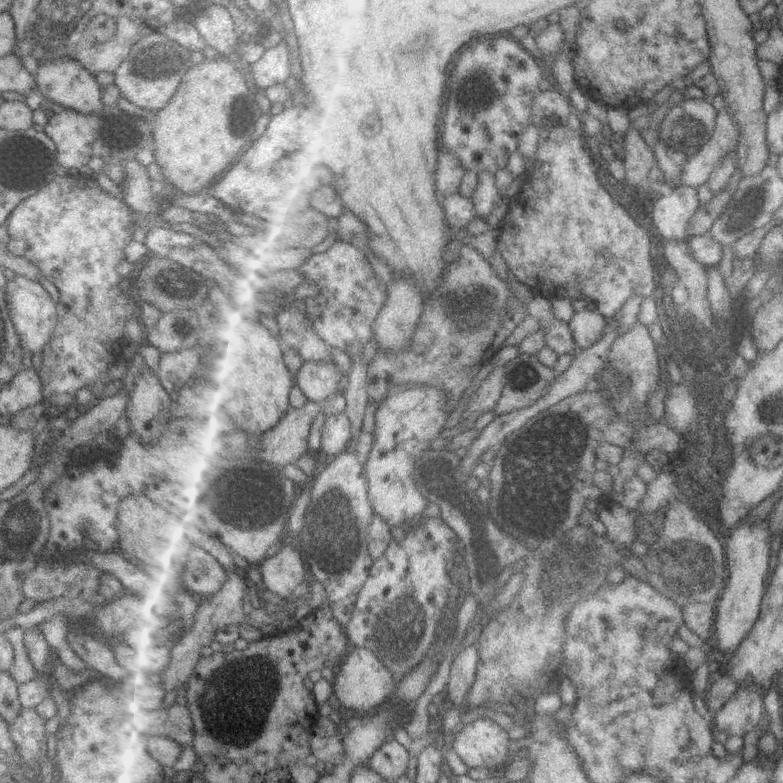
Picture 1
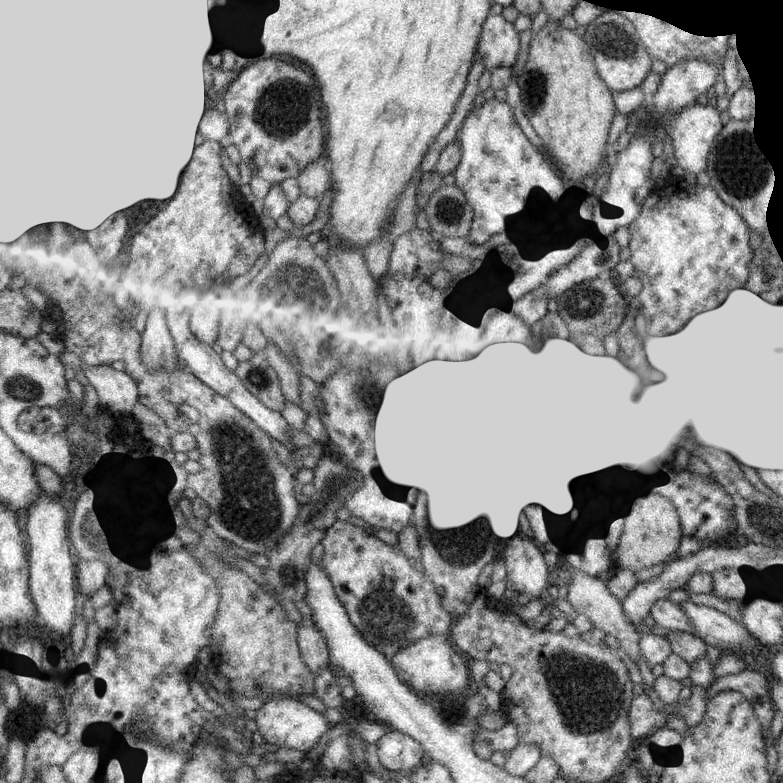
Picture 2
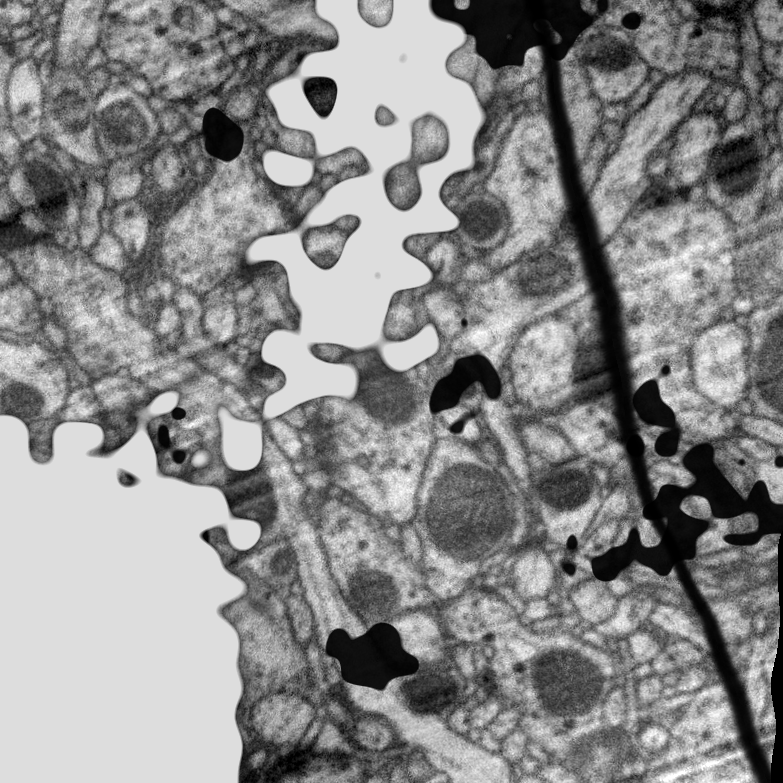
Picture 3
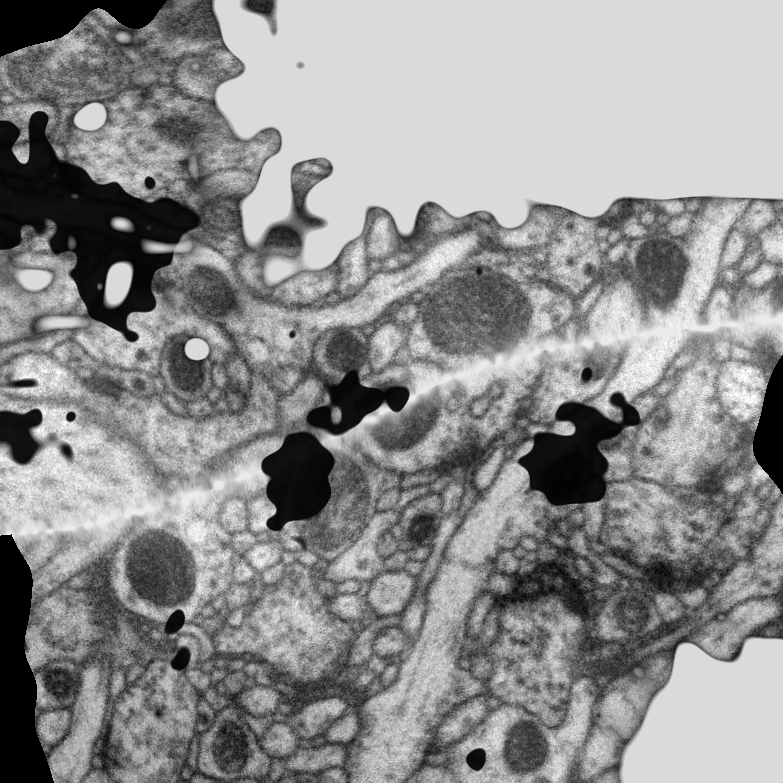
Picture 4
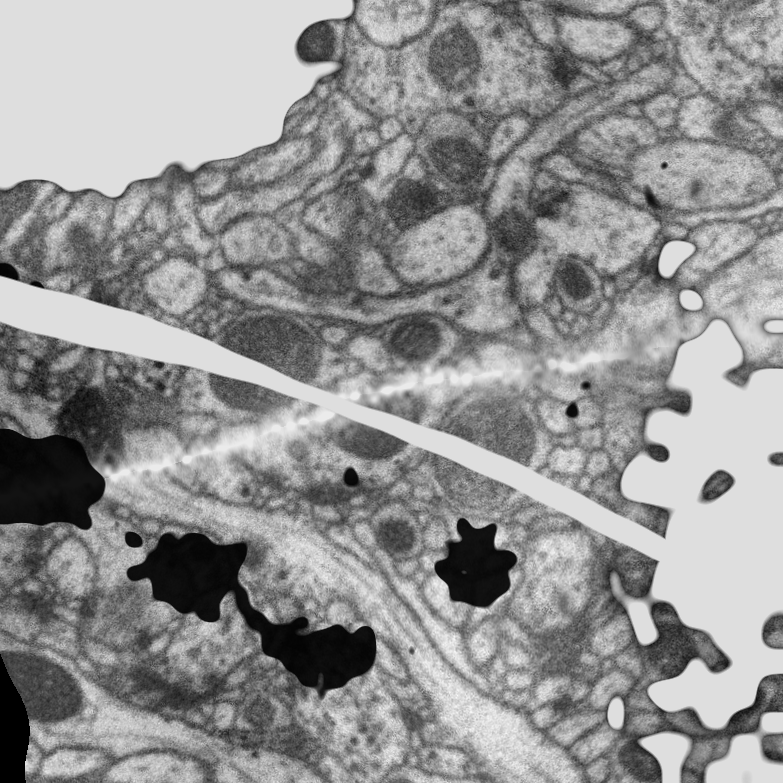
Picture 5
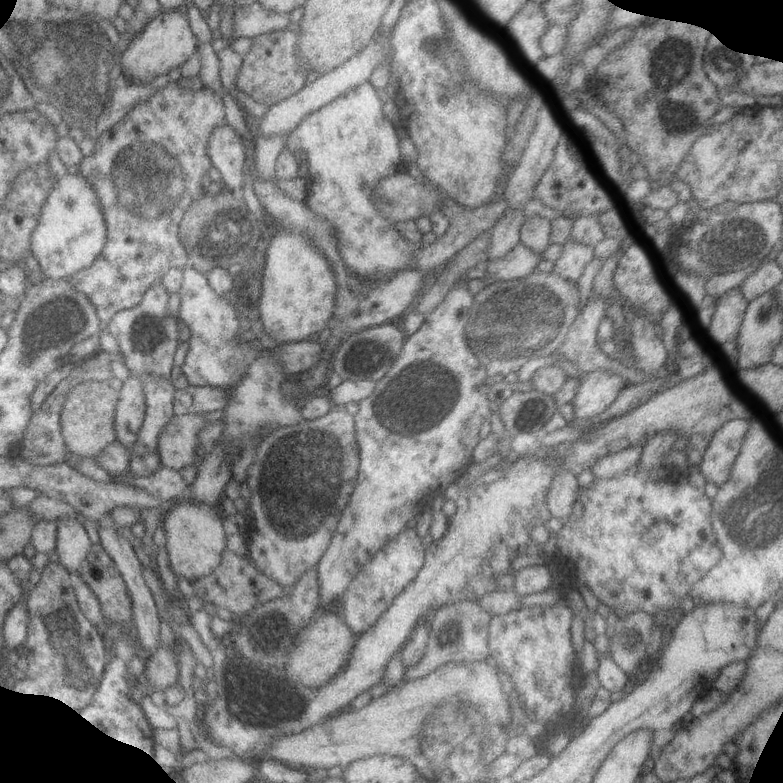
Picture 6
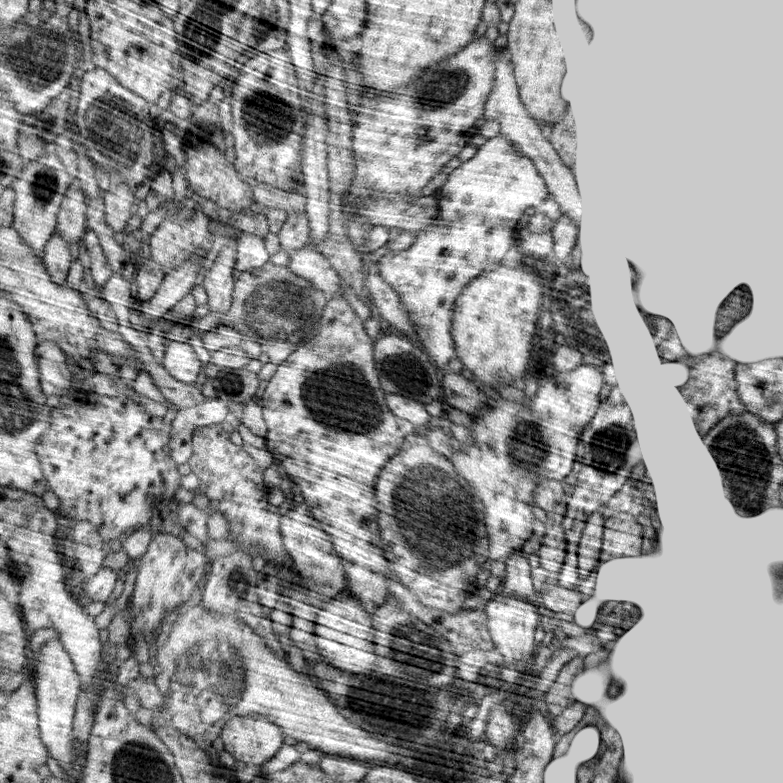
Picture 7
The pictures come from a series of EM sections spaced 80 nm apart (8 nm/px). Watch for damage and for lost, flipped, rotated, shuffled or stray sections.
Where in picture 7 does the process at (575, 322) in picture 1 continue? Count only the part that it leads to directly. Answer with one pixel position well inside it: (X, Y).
(180, 361)

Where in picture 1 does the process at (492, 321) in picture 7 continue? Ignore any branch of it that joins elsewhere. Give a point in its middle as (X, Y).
(254, 384)

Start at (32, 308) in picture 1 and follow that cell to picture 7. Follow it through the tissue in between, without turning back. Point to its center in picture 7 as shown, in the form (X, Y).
(771, 375)

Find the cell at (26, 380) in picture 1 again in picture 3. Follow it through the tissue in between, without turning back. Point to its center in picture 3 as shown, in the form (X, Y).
(754, 426)

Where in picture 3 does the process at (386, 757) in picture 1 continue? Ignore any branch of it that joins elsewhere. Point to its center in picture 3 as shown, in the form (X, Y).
(371, 734)

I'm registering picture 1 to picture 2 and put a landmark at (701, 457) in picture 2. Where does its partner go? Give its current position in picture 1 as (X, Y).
(79, 449)

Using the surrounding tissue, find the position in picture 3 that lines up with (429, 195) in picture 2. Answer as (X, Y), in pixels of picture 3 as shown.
(461, 206)

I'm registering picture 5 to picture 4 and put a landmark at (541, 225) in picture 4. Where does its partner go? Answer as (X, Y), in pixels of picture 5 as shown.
(168, 293)

